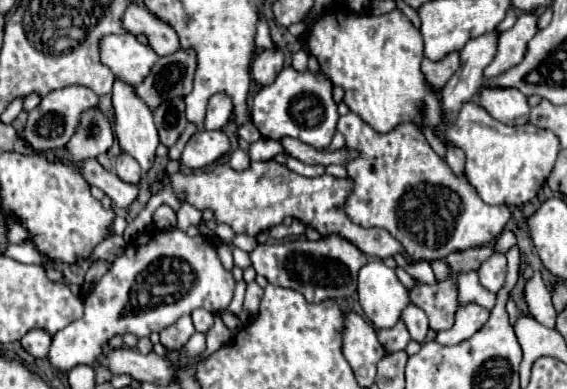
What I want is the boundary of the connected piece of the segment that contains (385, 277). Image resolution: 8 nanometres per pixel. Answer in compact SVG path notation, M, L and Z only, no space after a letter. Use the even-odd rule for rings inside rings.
M371 260L359 270L359 304L375 328L393 328L409 306L409 292L381 260Z

